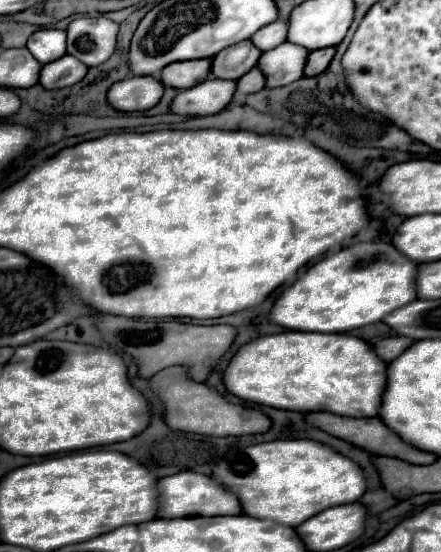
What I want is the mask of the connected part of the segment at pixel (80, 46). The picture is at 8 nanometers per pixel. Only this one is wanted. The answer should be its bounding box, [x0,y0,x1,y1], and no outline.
[68,18,118,66]

